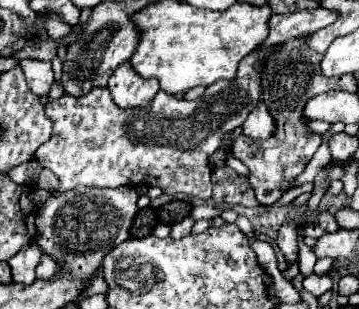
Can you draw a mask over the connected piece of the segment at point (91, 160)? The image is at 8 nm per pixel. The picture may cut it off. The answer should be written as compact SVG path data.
M278 46L254 50L240 62L240 70L232 80L220 80L206 88L204 100L176 100L162 90L140 110L120 110L106 90L94 90L86 98L60 96L46 104L52 116L52 138L36 150L36 160L60 178L56 192L72 190L78 184L96 188L118 186L160 186L164 194L186 192L202 200L210 200L212 182L204 158L220 146L220 134L244 124L246 114L260 100L260 66L266 54Z

